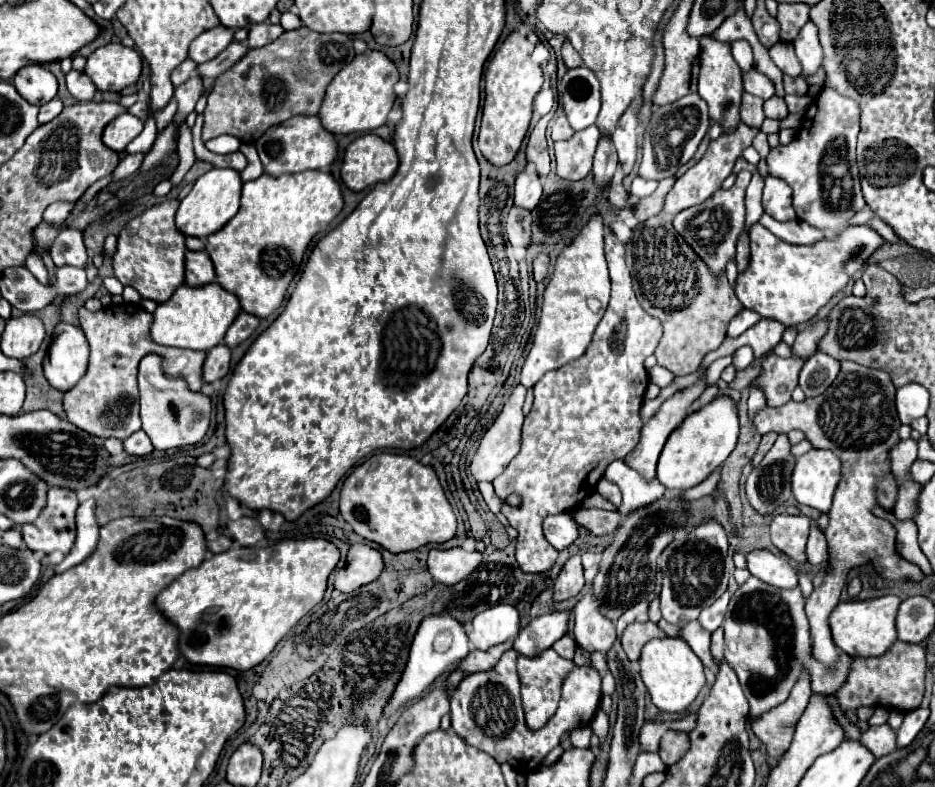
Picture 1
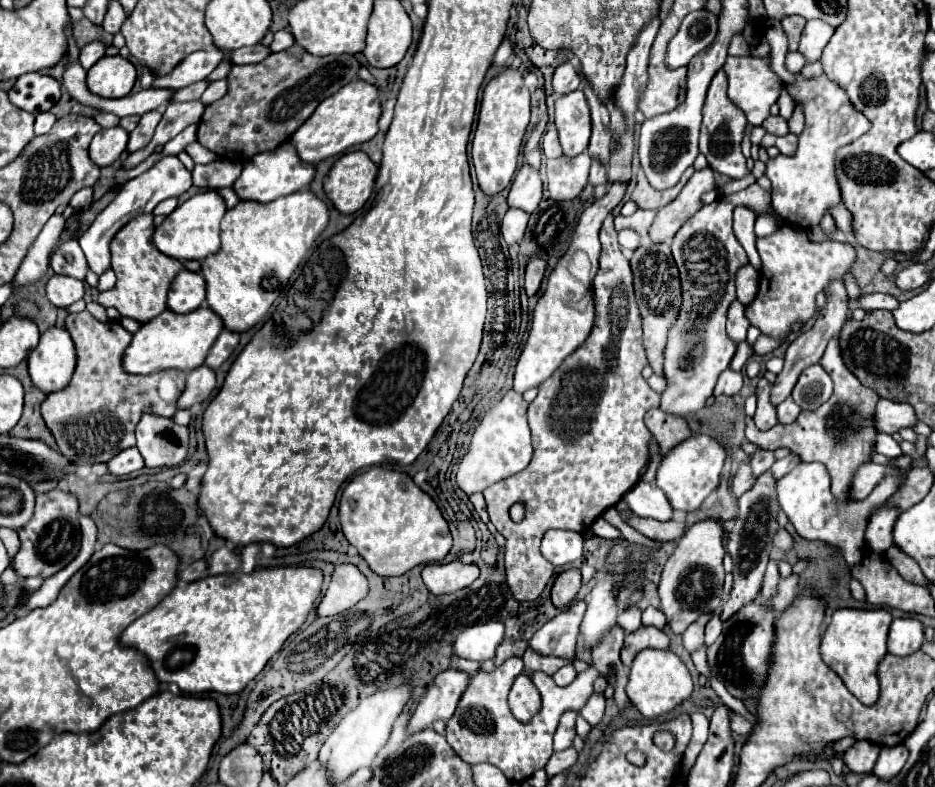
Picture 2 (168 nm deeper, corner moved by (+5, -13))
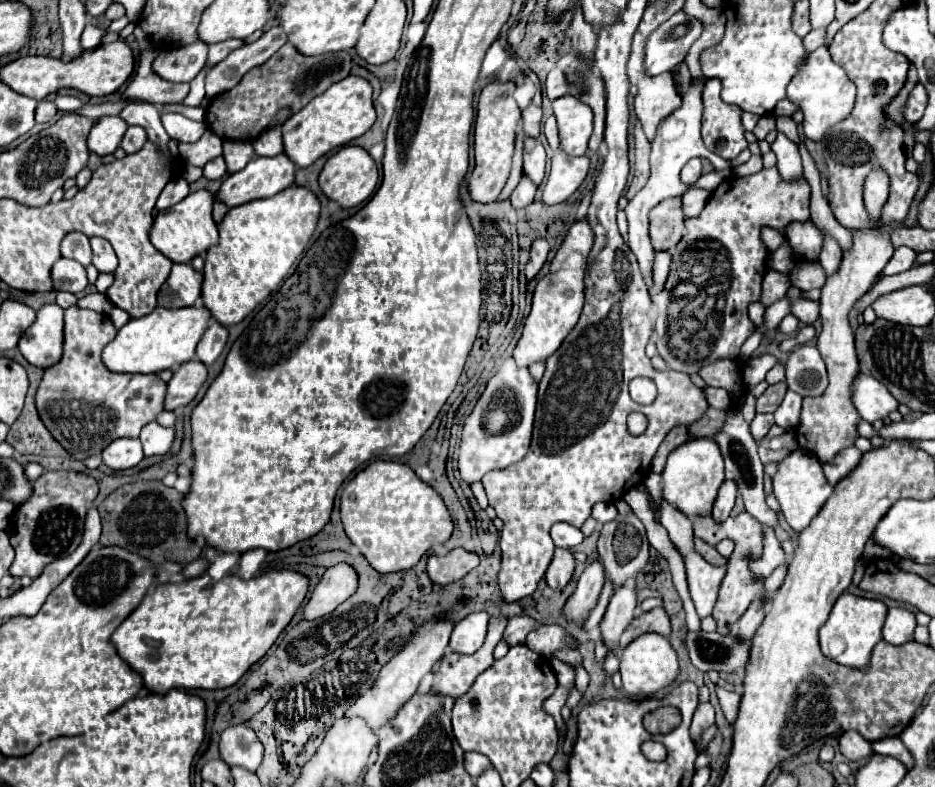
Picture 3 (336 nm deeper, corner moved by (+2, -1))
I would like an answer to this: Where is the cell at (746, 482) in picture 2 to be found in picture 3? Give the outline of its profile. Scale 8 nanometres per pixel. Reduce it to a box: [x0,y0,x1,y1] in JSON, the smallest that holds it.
[715,408,777,528]

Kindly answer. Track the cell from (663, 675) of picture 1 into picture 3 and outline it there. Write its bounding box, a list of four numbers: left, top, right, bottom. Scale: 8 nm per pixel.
[621,634,679,696]

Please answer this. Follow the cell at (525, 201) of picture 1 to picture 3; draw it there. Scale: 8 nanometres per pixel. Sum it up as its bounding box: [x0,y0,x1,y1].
[523,138,545,186]

